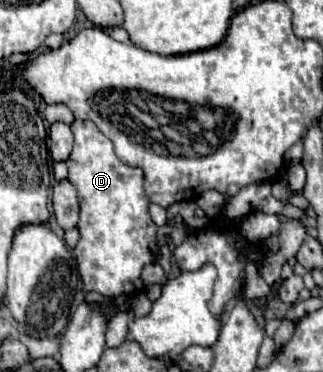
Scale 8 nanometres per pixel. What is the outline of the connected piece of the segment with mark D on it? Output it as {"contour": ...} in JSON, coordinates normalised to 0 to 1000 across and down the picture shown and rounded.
{"contour":[[[229,323],[217,339],[229,349],[229,403],[217,409],[204,446],[211,446],[211,484],[235,500],[248,532],[248,651],[229,667],[241,726],[260,758],[266,785],[303,785],[328,801],[365,790],[427,790],[446,763],[433,753],[433,731],[446,710],[477,704],[489,683],[489,645],[483,645],[483,602],[458,575],[458,532],[446,522],[446,478],[427,452],[402,452],[365,430],[353,414],[347,382],[297,344],[279,323]]]}

